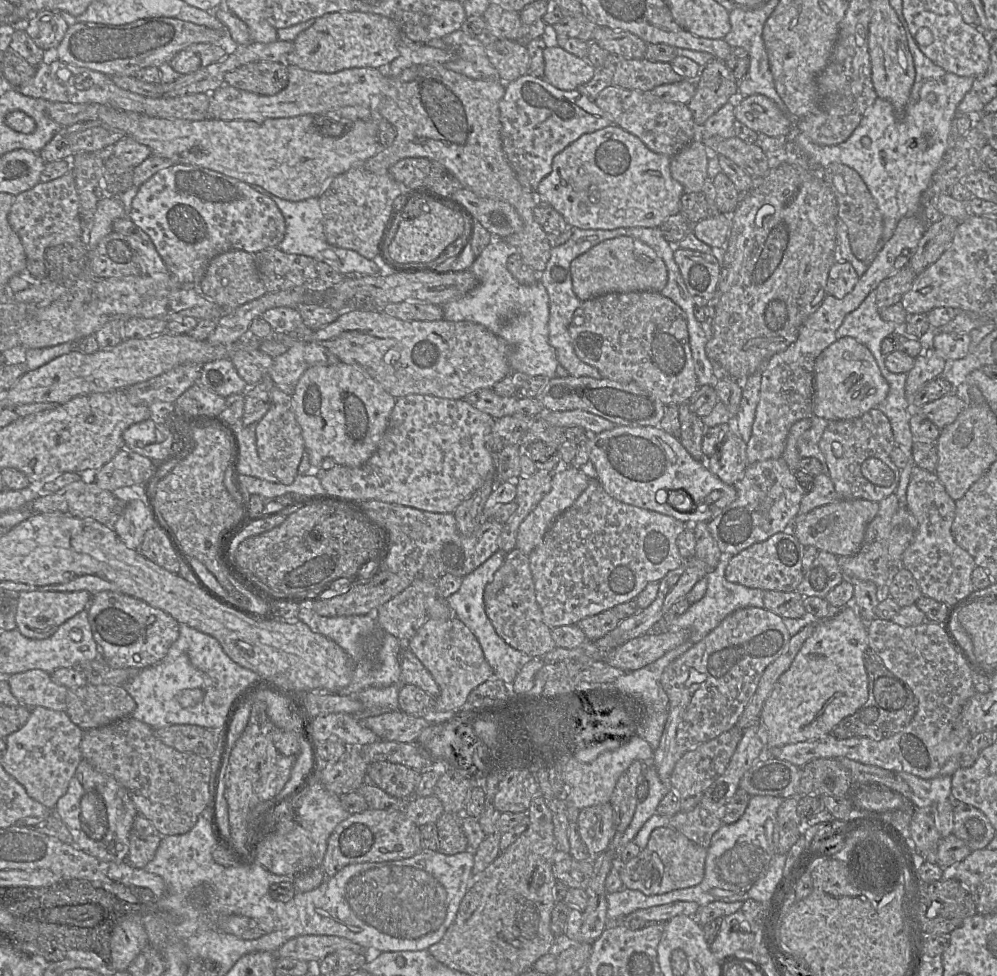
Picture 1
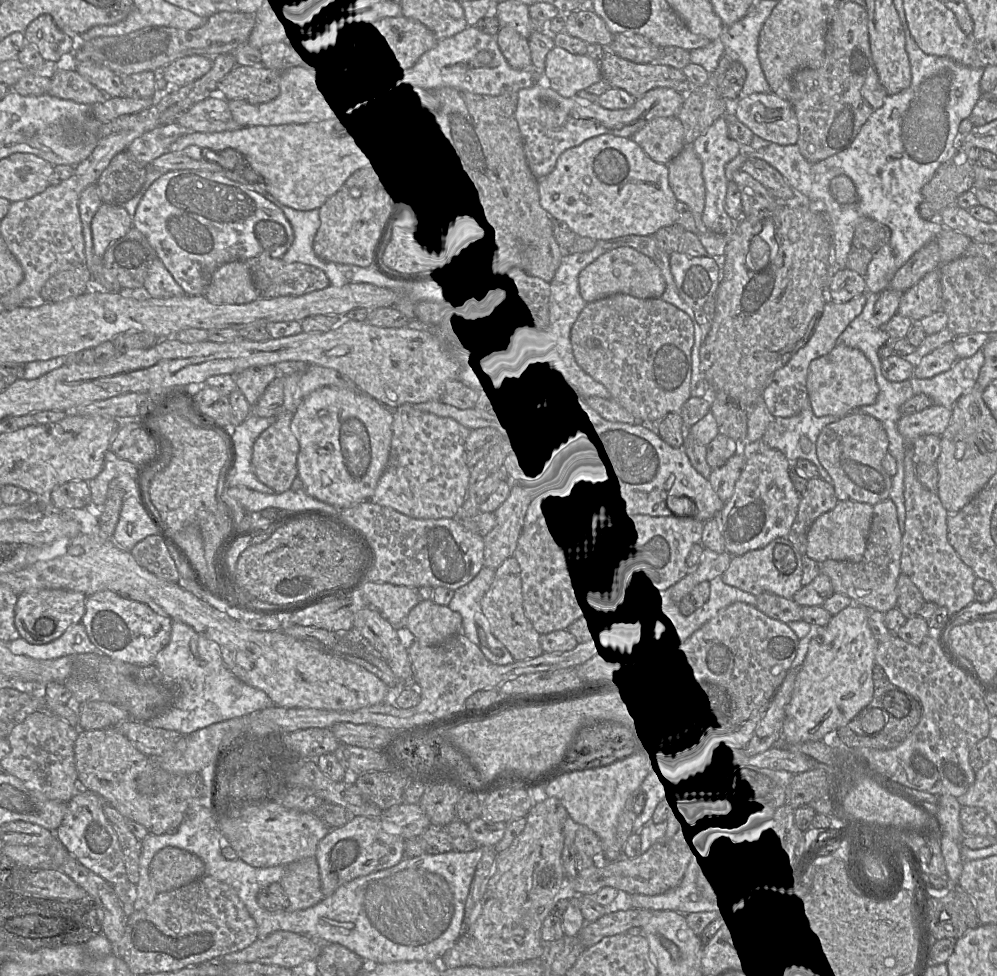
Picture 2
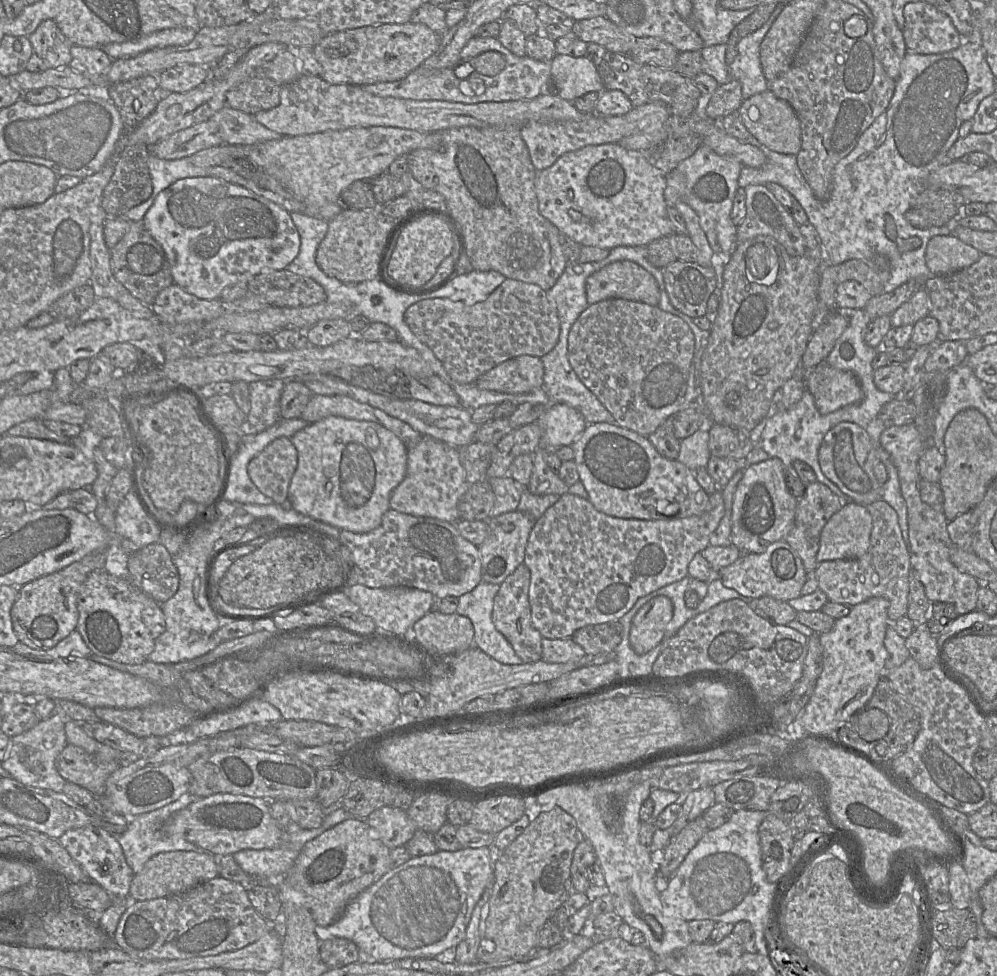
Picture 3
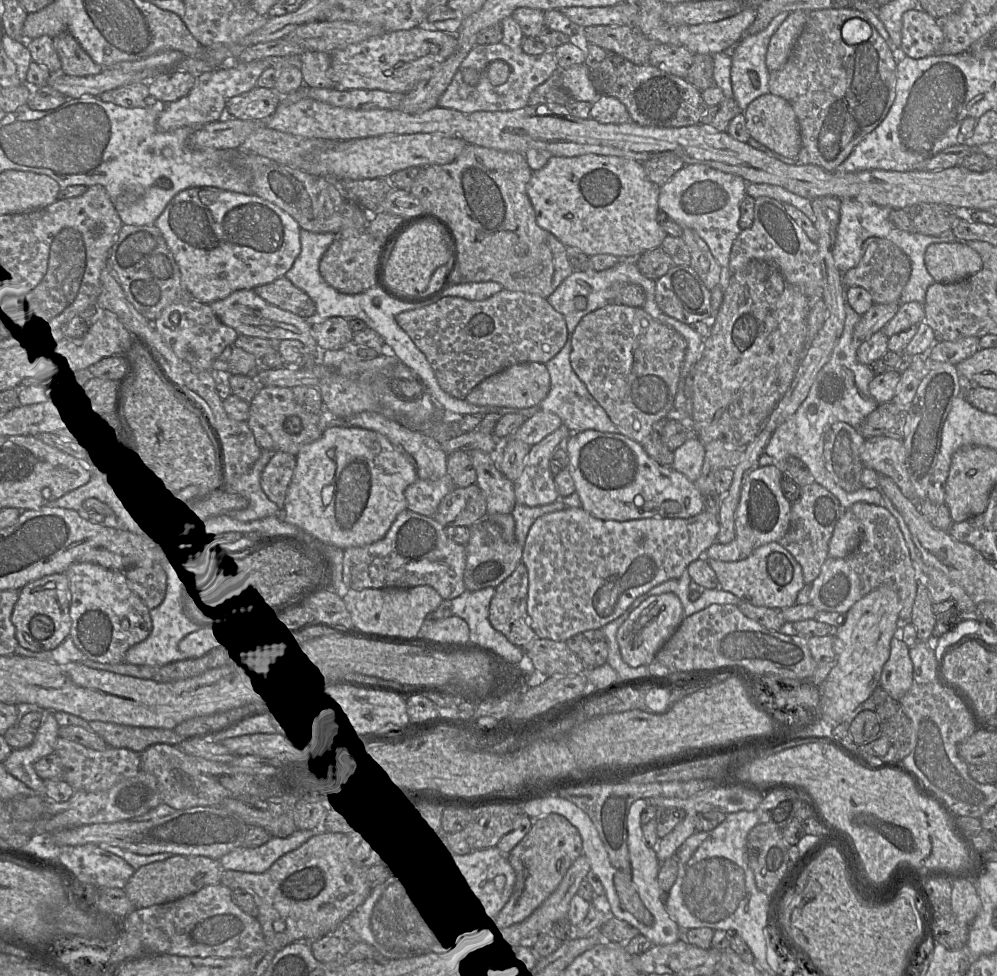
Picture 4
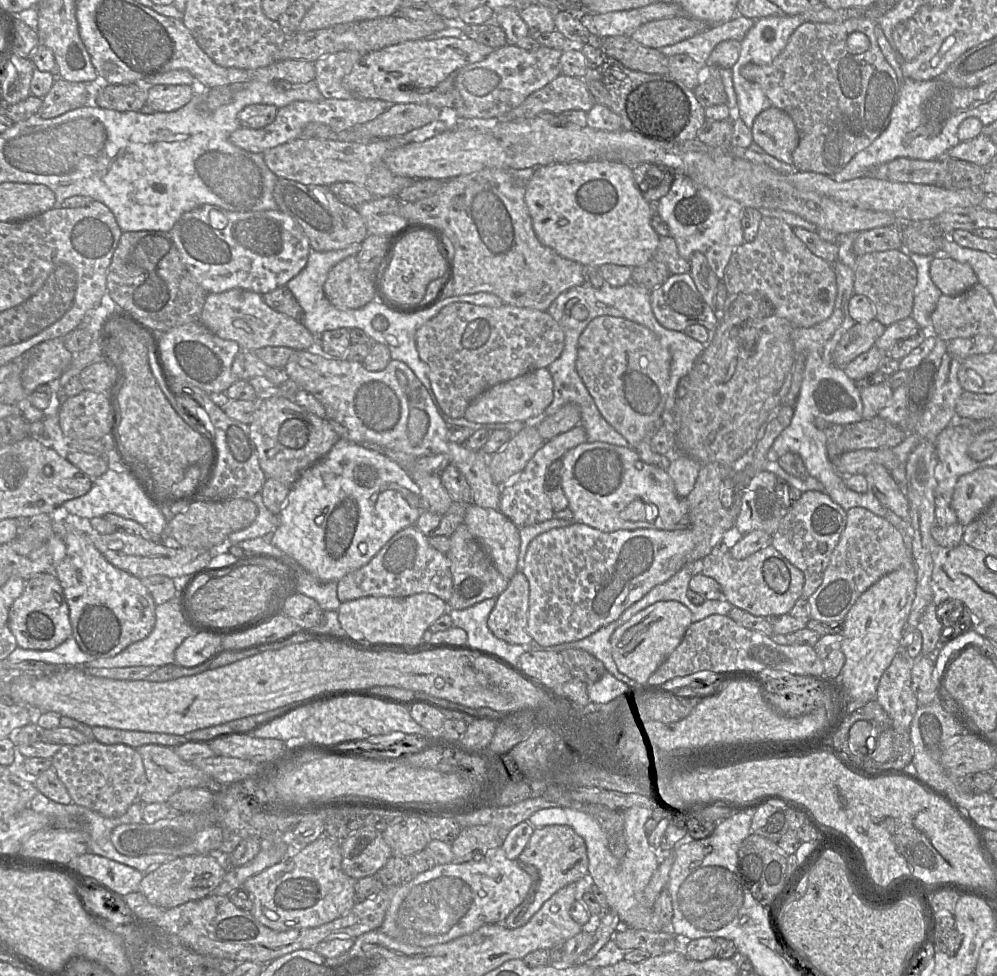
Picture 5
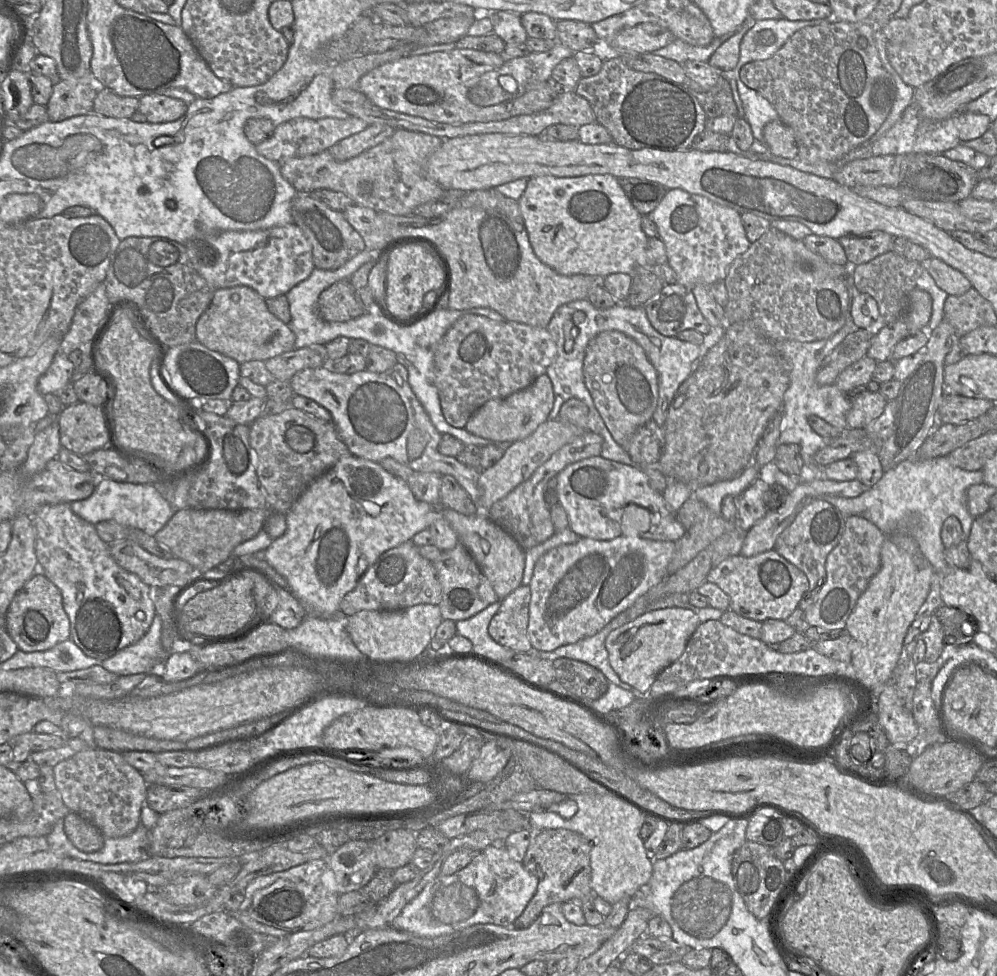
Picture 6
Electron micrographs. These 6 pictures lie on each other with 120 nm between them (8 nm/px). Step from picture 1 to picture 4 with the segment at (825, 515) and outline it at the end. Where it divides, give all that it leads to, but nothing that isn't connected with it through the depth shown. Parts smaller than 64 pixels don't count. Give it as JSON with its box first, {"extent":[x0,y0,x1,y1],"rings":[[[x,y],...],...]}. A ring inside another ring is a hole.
{"extent":[828,509,862,558],"rings":[[[846,509],[835,525],[829,541],[828,556],[843,558],[853,552],[862,538],[862,527],[850,509]]]}

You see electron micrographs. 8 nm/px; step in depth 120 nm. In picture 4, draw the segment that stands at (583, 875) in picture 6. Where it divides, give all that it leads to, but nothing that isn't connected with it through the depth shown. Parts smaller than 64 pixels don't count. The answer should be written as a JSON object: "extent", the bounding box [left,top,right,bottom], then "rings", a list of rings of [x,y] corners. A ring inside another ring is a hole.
{"extent":[488,813,582,928],"rings":[[[555,813],[538,817],[527,835],[507,855],[515,873],[515,884],[508,900],[490,918],[488,928],[510,928],[529,917],[555,891],[568,869],[581,855],[582,839],[565,817]]]}

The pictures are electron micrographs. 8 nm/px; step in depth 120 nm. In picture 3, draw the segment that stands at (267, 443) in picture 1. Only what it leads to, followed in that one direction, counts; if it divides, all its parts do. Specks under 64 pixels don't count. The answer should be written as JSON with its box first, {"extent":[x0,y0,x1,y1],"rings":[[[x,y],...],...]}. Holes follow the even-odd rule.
{"extent":[248,436,298,504],"rings":[[[282,436],[267,445],[248,465],[254,485],[274,503],[287,504],[290,482],[298,466],[292,440]]]}

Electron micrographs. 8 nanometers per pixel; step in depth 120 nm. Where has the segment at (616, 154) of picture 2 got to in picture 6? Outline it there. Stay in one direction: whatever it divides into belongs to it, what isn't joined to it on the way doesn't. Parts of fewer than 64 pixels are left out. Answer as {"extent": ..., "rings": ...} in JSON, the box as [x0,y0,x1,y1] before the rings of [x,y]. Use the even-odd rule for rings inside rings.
{"extent":[518,175,649,278],"rings":[[[612,175],[537,176],[528,179],[518,203],[534,253],[557,273],[605,278],[613,273],[632,275],[642,269],[649,237],[641,226],[643,216],[625,195],[618,178]]]}

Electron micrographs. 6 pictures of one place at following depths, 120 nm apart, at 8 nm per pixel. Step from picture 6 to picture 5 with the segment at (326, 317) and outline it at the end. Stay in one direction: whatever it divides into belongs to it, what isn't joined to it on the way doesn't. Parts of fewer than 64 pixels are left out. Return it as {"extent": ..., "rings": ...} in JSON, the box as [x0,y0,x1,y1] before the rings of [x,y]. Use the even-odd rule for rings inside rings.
{"extent":[324,256,374,310],"rings":[[[348,256],[328,272],[324,294],[339,310],[359,309],[374,300],[369,272],[359,266],[356,256]]]}

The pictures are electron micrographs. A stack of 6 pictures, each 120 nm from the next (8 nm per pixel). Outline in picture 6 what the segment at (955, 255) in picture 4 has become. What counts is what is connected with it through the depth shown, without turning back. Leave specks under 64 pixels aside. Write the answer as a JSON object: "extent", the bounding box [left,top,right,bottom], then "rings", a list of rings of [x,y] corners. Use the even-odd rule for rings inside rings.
{"extent":[926,258,971,296],"rings":[[[930,258],[926,267],[937,286],[948,295],[959,296],[971,289],[968,278],[938,258]]]}

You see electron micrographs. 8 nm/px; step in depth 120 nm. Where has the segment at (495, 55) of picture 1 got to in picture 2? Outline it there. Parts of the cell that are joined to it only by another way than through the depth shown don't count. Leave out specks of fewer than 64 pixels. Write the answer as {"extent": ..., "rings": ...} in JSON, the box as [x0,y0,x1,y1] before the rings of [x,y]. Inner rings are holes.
{"extent":[496,26,532,70],"rings":[[[501,26],[496,41],[502,55],[513,69],[522,70],[532,65],[528,40],[513,28]]]}

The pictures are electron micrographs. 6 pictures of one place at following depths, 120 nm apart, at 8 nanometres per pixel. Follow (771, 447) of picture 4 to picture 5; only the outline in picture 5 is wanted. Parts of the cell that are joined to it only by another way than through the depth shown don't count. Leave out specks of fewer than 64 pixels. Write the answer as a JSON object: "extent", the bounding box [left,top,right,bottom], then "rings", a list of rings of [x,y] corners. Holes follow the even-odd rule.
{"extent":[768,261,911,550],"rings":[[[854,261],[852,267],[839,262],[834,264],[837,298],[832,316],[813,327],[794,327],[792,330],[791,338],[795,354],[805,355],[805,369],[800,393],[794,406],[792,421],[775,440],[769,450],[768,459],[778,462],[788,452],[798,454],[803,460],[809,475],[823,484],[825,492],[834,502],[839,504],[845,511],[854,507],[862,507],[877,516],[885,518],[901,532],[906,547],[911,550],[911,537],[907,535],[907,522],[883,506],[872,492],[857,493],[845,485],[844,476],[836,470],[828,458],[826,435],[815,425],[818,418],[828,423],[843,426],[857,423],[863,419],[863,403],[860,390],[856,387],[856,383],[846,375],[844,368],[837,367],[833,362],[833,353],[842,336],[856,324],[849,312],[849,302],[854,295],[855,264],[856,261]]]}

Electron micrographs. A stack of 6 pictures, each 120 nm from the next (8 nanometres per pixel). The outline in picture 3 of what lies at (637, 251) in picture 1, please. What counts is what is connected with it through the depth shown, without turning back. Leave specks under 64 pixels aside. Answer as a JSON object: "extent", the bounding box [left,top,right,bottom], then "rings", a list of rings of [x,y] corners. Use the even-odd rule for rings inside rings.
{"extent":[586,260,660,306],"rings":[[[623,260],[613,262],[586,280],[588,305],[606,299],[625,299],[657,306],[660,291],[654,277],[638,264]]]}

